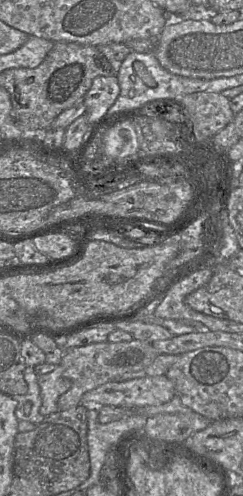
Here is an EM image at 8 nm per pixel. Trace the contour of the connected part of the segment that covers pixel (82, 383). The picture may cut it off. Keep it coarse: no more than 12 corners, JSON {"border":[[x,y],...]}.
{"border":[[132,339],[65,349],[58,410],[107,382],[147,376],[158,352]]}

